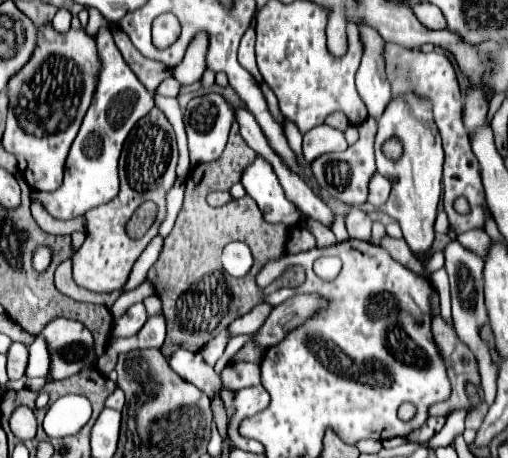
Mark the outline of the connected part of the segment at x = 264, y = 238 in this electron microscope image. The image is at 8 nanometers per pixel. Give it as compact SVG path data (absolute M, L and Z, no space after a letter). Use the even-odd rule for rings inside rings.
M233 123L223 155L211 163L197 165L187 177L183 209L173 231L163 241L159 259L147 273L147 279L157 287L157 295L163 301L163 315L167 319L167 339L161 347L165 357L179 347L199 351L217 335L217 331L225 329L231 321L259 305L261 293L257 289L255 275L269 259L277 259L285 253L289 229L285 225L271 225L263 221L263 215L253 199L235 199L223 207L209 207L205 201L207 193L219 189L227 191L233 183L237 183L241 169L245 169L253 159L255 151L239 135L239 125ZM231 241L247 243L253 253L253 267L241 279L231 277L221 267L221 249Z

